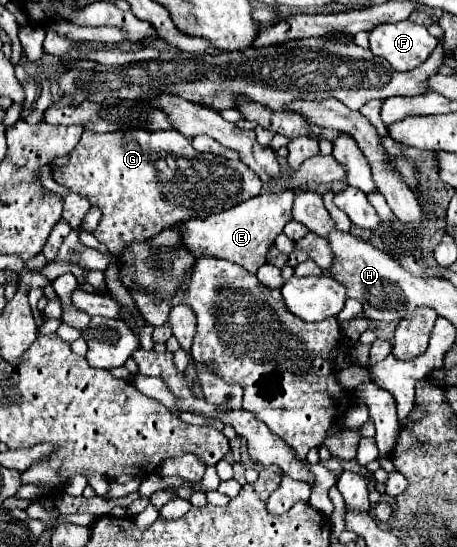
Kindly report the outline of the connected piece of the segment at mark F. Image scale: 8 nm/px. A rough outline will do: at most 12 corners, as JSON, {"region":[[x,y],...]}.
{"region":[[413,21],[369,31],[373,55],[415,69],[437,47]]}

